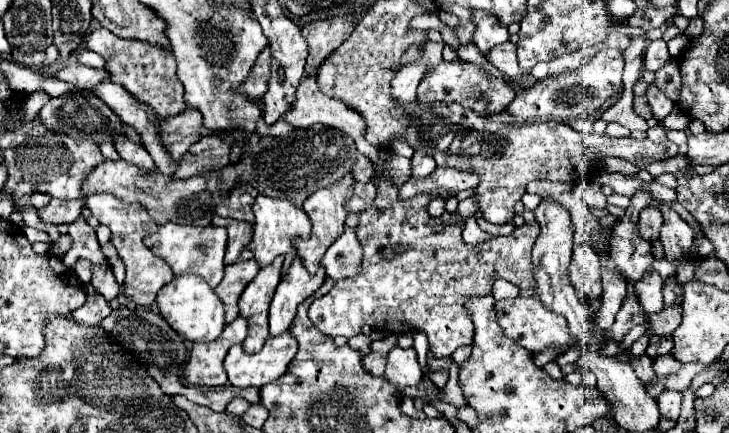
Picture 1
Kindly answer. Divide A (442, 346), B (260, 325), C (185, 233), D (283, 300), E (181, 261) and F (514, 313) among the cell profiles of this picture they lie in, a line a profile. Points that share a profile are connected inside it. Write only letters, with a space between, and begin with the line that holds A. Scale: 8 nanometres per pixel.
A
B
C E
D
F

